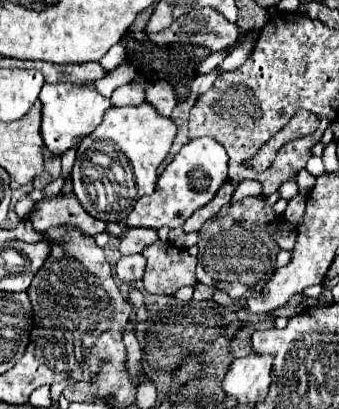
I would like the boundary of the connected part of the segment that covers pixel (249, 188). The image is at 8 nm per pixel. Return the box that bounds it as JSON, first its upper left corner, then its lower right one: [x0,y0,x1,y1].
[232,179,262,202]

